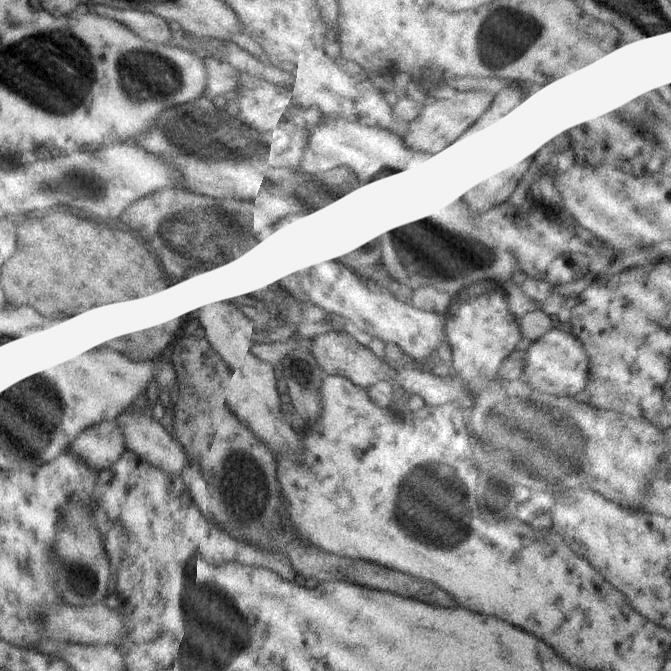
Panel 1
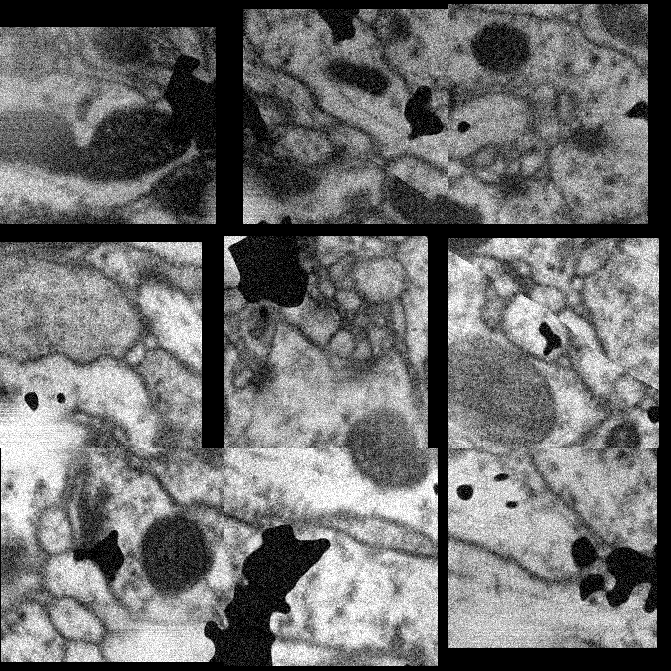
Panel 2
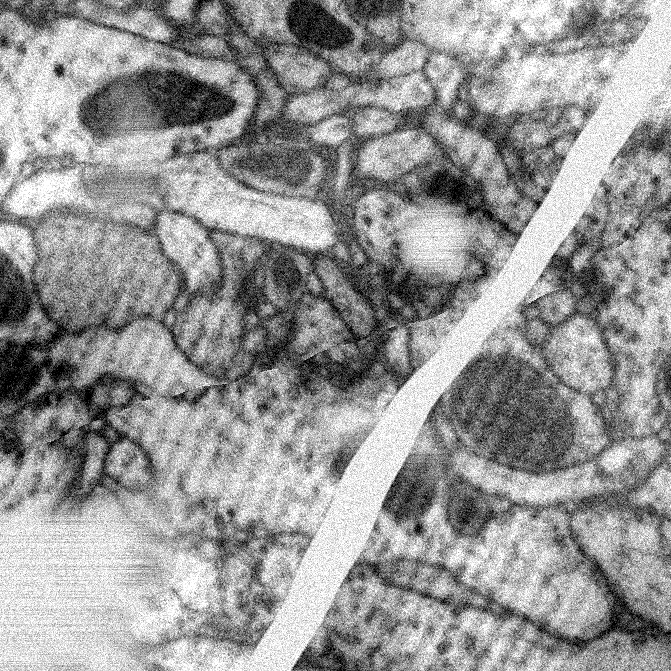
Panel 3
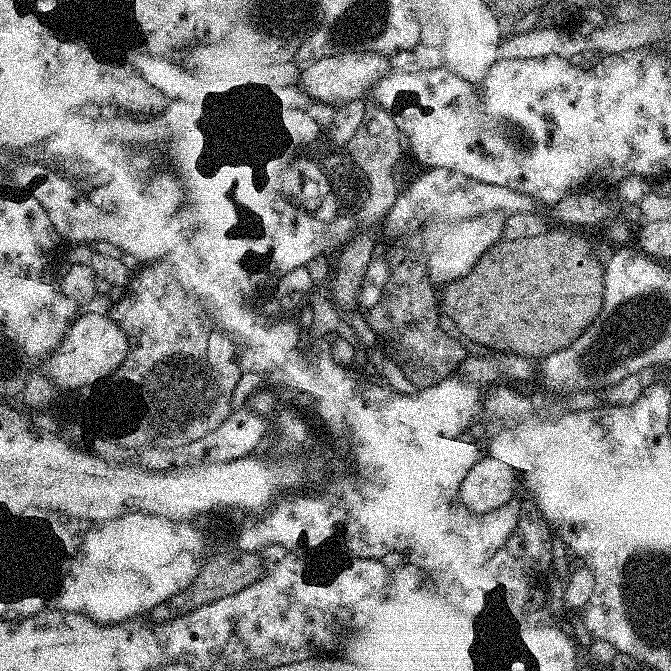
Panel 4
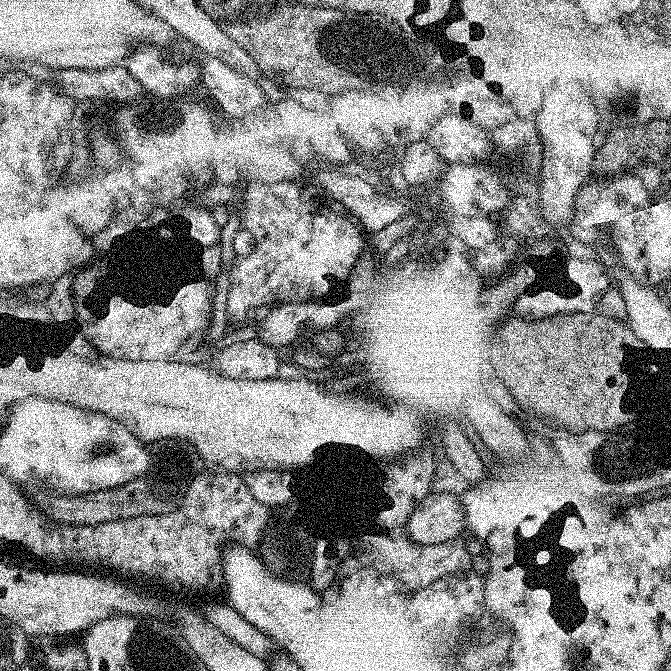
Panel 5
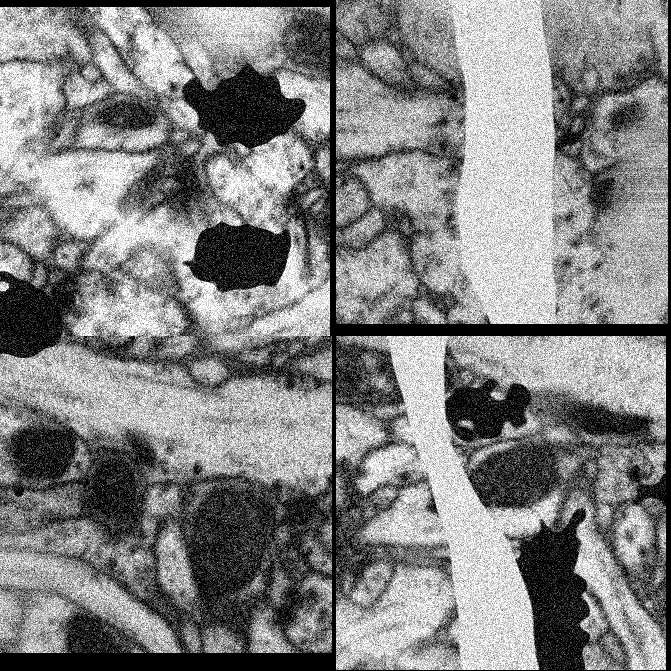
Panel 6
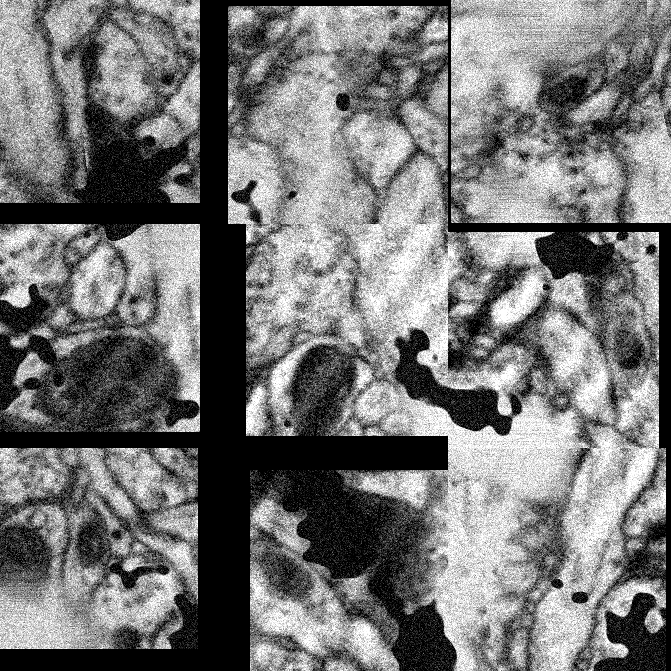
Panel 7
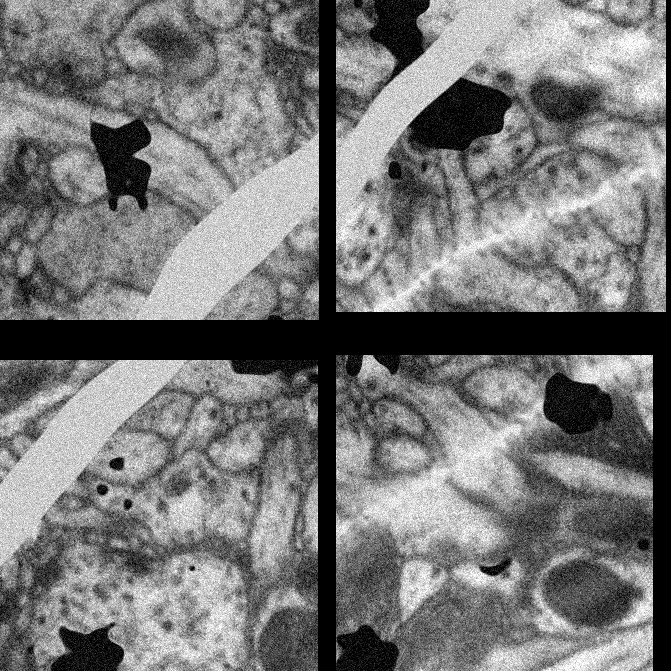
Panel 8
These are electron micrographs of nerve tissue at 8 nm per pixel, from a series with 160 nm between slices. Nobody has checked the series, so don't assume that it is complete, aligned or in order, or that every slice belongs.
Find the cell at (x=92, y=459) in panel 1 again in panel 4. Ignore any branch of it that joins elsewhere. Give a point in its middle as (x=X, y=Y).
(x=502, y=402)

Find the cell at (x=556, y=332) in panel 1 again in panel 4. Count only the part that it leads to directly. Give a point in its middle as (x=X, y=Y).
(x=97, y=347)

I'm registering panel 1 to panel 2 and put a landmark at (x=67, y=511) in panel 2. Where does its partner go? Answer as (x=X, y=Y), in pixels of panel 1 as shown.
(x=107, y=558)

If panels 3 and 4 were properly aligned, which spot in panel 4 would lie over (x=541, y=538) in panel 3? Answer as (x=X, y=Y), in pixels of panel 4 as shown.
(x=145, y=526)

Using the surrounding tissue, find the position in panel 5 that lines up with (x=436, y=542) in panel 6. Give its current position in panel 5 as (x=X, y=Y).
(x=472, y=212)

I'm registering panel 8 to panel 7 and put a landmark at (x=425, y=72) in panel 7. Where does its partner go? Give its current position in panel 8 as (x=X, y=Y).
(x=34, y=99)

